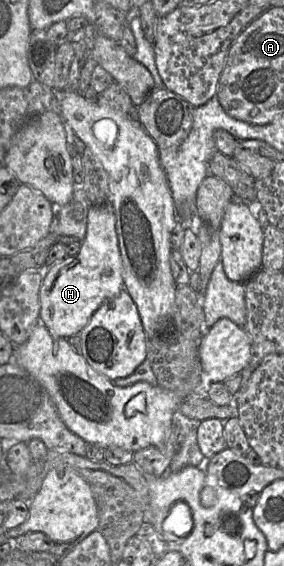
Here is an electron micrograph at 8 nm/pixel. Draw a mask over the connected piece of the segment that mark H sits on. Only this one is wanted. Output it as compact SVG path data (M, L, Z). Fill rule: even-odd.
M109 202L100 205L91 205L88 212L87 230L85 238L82 241L80 251L73 257L66 257L63 260L55 263L51 267L43 271L43 280L39 292L40 314L39 321L56 337L69 338L73 335L79 334L82 329L88 324L94 312L106 301L116 297L122 290L124 290L123 282L123 265L119 249L118 238L115 228L115 214L114 209Z

